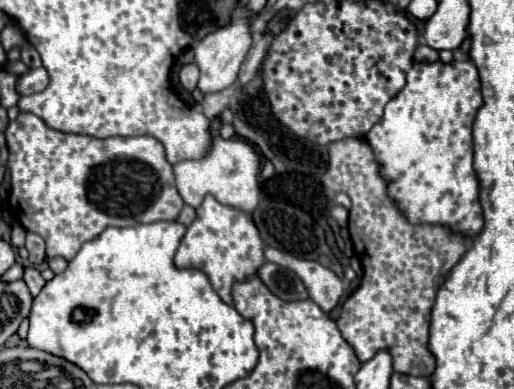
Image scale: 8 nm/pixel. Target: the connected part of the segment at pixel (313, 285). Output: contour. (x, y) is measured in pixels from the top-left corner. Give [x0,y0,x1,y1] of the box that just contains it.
[265,248,343,312]

